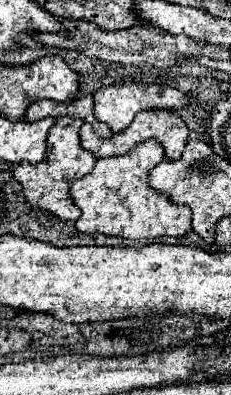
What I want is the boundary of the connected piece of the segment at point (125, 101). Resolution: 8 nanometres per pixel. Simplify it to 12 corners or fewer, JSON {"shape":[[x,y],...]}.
{"shape":[[114,85],[94,93],[112,133],[140,111],[180,113],[188,97],[166,85]]}

